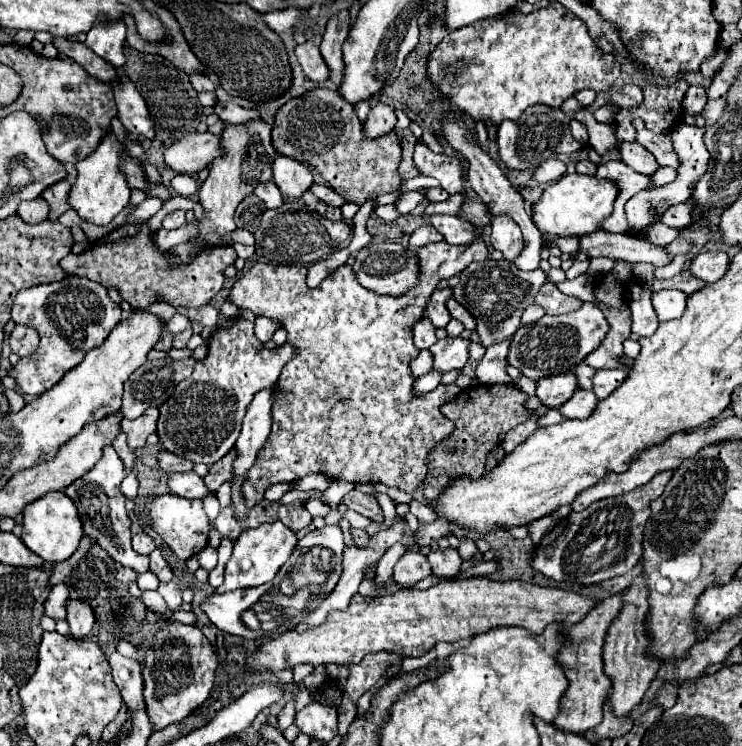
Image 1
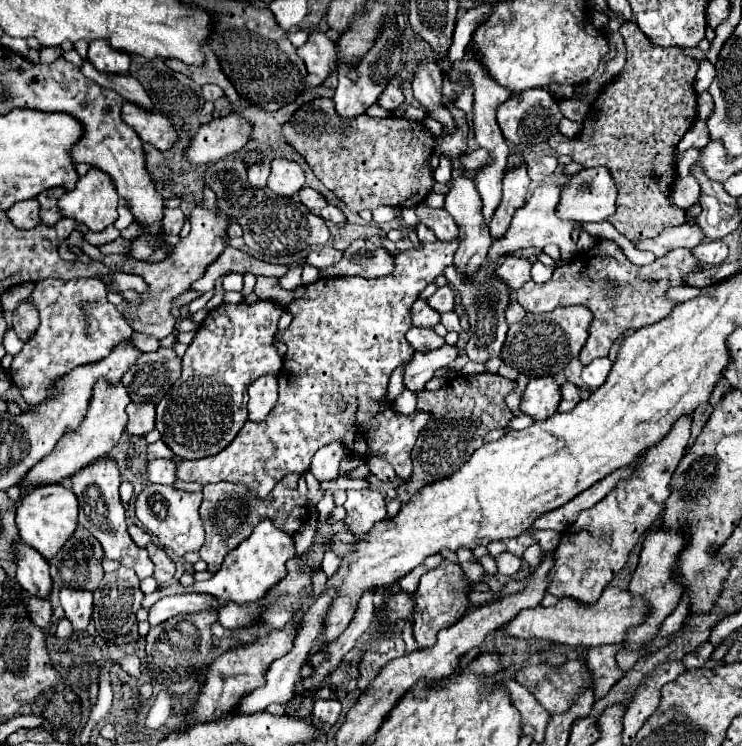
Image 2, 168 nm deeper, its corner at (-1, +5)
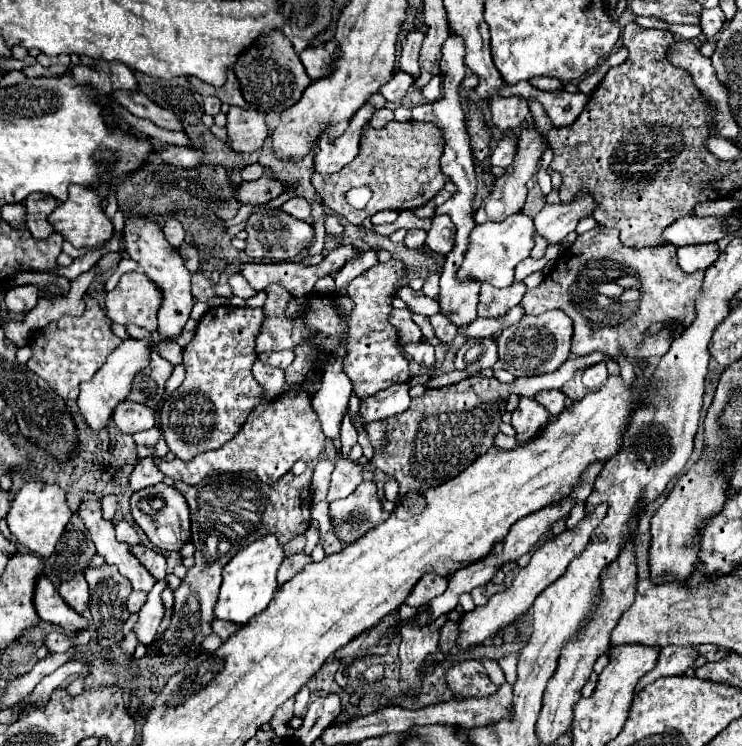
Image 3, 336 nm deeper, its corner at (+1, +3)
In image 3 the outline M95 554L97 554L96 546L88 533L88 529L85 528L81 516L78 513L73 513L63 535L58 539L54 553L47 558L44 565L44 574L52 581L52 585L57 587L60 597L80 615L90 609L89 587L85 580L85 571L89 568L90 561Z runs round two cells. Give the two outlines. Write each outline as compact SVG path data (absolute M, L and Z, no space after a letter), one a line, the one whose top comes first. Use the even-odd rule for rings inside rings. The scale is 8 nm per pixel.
M73 513L63 535L58 539L54 553L46 560L44 574L54 587L59 587L61 582L70 580L76 573L85 575L95 554L96 546L88 529L81 516Z
M76 573L76 576L73 576L70 580L61 582L57 587L57 592L77 614L82 615L90 609L89 587L85 575Z

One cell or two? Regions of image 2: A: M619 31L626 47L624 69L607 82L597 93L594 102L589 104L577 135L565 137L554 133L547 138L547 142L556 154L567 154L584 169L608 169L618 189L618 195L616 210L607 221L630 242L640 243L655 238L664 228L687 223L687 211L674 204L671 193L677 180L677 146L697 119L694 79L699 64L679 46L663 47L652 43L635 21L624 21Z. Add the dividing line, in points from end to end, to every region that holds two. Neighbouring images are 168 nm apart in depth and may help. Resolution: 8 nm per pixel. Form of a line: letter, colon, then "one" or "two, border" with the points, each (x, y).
A: one

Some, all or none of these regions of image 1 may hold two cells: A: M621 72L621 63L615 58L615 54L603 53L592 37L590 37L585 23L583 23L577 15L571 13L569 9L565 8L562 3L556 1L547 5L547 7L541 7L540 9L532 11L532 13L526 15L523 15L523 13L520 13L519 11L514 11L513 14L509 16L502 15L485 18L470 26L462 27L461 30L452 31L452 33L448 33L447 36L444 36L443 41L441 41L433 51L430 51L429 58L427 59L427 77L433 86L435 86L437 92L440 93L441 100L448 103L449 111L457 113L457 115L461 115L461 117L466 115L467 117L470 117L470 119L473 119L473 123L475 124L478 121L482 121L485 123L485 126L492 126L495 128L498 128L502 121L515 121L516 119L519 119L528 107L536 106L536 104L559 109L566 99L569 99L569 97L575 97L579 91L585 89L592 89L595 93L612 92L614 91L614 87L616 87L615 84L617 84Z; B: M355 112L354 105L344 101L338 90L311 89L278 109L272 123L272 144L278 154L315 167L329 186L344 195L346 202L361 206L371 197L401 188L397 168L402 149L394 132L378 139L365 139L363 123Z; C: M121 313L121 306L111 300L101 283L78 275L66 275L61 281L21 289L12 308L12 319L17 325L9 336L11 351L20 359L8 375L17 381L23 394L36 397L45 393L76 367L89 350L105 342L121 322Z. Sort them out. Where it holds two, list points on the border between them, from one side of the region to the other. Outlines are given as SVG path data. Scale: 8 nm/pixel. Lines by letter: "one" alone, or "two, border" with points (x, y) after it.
A: one
B: one
C: two, border (17, 324), (27, 324), (37, 333), (39, 338), (35, 352), (29, 357), (20, 358)

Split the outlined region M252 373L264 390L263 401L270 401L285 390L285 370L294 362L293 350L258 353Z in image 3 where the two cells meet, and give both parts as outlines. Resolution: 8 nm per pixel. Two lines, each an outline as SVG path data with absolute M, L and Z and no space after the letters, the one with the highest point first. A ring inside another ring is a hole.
M284 349L282 351L275 352L261 352L258 353L258 359L263 364L280 368L281 370L286 370L290 364L294 362L294 353L293 350Z
M259 359L254 362L252 373L264 390L263 401L270 401L285 390L285 370L263 364Z

